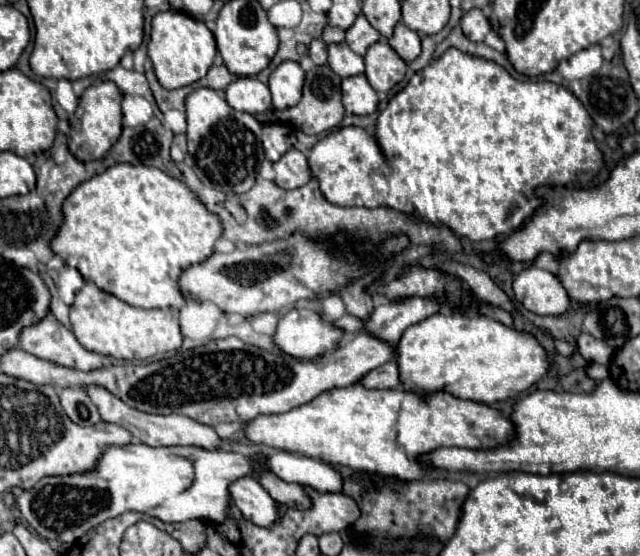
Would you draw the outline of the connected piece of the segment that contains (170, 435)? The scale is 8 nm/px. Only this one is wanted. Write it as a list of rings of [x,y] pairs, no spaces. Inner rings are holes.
[[[85,386],[83,390],[85,390],[85,394],[89,394],[91,402],[99,408],[99,414],[105,422],[127,428],[129,432],[133,432],[137,442],[143,442],[147,446],[201,446],[201,448],[213,450],[213,448],[219,448],[219,444],[221,444],[219,436],[215,434],[215,430],[211,426],[199,424],[187,416],[179,416],[179,414],[161,416],[161,414],[147,414],[141,410],[135,410],[101,386]]]

